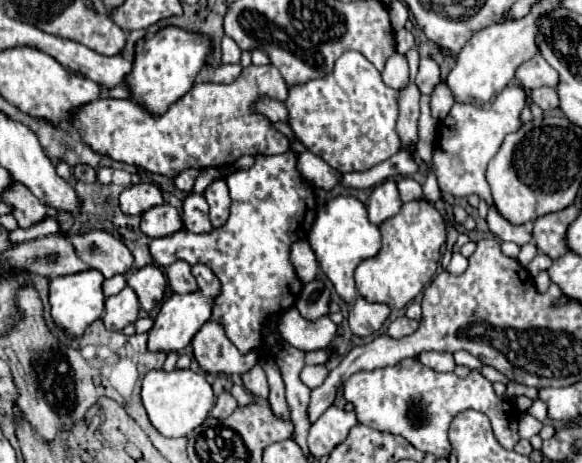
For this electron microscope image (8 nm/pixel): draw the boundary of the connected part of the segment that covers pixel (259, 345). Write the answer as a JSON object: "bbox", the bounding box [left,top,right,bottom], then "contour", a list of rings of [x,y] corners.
{"bbox":[151,150,317,398],"contour":[[[287,150],[283,154],[255,156],[255,164],[247,170],[229,174],[227,186],[231,192],[231,214],[229,220],[213,228],[207,234],[175,232],[165,238],[151,240],[151,256],[157,266],[169,266],[177,260],[193,264],[207,264],[221,282],[221,292],[215,296],[213,316],[239,348],[239,352],[259,352],[259,362],[245,374],[241,374],[243,386],[259,398],[269,396],[267,374],[263,358],[271,358],[267,350],[265,330],[267,324],[287,312],[299,298],[303,282],[295,274],[289,260],[291,244],[307,238],[317,212],[317,194],[309,180],[297,170],[297,154]]]}

